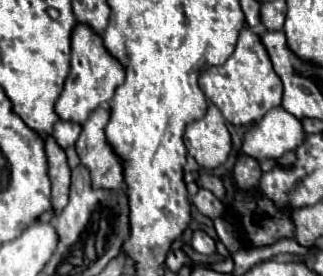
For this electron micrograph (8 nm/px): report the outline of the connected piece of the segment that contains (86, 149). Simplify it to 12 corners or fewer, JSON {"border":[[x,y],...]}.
{"border":[[98,107],[76,141],[94,189],[124,189],[122,163],[104,139]]}

